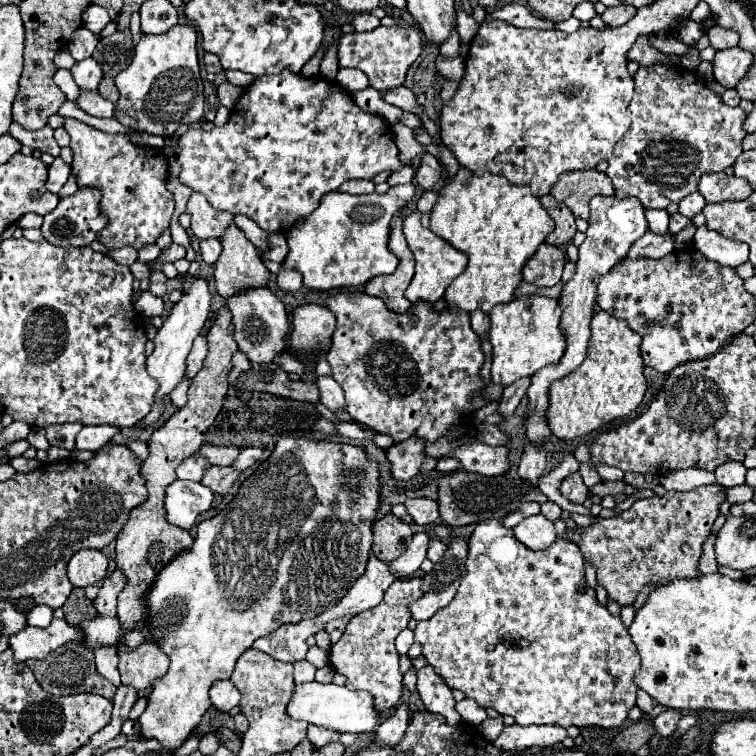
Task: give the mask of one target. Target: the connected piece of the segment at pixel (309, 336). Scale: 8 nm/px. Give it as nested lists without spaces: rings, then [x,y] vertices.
[[[306,304],[306,306],[298,306],[294,310],[294,320],[292,320],[292,334],[290,334],[290,348],[294,354],[298,354],[300,358],[308,356],[308,362],[312,362],[316,366],[316,374],[318,376],[330,376],[330,364],[326,362],[326,354],[330,350],[330,340],[332,340],[332,332],[336,326],[336,316],[334,312],[330,312],[324,305]]]

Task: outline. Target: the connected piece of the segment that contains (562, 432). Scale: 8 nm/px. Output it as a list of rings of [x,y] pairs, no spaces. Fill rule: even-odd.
[[[598,312],[592,318],[590,342],[584,362],[578,370],[570,372],[550,388],[550,404],[546,410],[546,422],[552,434],[560,440],[574,440],[590,434],[602,424],[628,416],[640,406],[646,394],[646,378],[642,374],[644,364],[640,356],[640,336],[626,328],[624,320]]]

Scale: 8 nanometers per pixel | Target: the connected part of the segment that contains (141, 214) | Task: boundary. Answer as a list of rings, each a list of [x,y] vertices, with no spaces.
[[[66,118],[64,128],[70,134],[70,148],[74,154],[72,176],[76,176],[78,188],[96,188],[102,194],[100,212],[102,212],[102,216],[108,218],[108,224],[98,234],[98,242],[102,242],[106,248],[132,246],[136,250],[144,248],[146,244],[156,244],[156,240],[168,228],[168,222],[174,212],[172,192],[166,190],[168,158],[166,158],[164,150],[150,148],[150,146],[138,146],[126,134],[106,134],[106,132],[100,132],[100,130],[88,126],[88,124],[82,124],[74,118]]]

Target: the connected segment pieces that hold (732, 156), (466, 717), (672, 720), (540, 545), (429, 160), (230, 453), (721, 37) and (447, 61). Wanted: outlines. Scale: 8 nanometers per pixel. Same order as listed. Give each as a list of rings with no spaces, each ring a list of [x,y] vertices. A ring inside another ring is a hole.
[[[658,64],[656,68],[640,66],[634,74],[634,82],[634,98],[628,106],[632,112],[632,124],[624,138],[614,146],[606,174],[614,184],[616,198],[634,196],[644,208],[666,208],[668,204],[680,202],[684,196],[696,192],[702,174],[722,172],[734,164],[742,154],[746,112],[740,106],[726,106],[716,92],[704,86],[700,78],[686,68],[666,68],[666,64]]]
[[[470,698],[456,702],[456,712],[462,716],[464,722],[468,722],[472,726],[478,726],[486,720],[486,710],[482,706],[478,706],[476,700],[470,700]]]
[[[666,710],[654,718],[654,726],[663,737],[671,735],[677,727],[678,720],[686,714],[686,710]]]
[[[536,514],[526,520],[522,520],[514,528],[516,538],[530,550],[544,550],[556,542],[556,530],[554,522],[550,522],[546,516]]]
[[[424,152],[414,178],[416,178],[416,182],[418,182],[418,186],[422,190],[430,190],[440,180],[440,164],[438,164],[438,160],[432,154]]]
[[[204,444],[200,448],[200,454],[206,456],[210,460],[210,464],[214,466],[232,466],[234,460],[238,458],[240,448],[238,446],[212,446],[212,444]]]
[[[722,26],[710,28],[708,38],[710,38],[710,42],[712,42],[712,48],[716,48],[716,50],[724,50],[724,48],[738,46],[738,40],[740,40],[740,36],[738,36],[736,30],[722,28]]]
[[[438,56],[436,58],[436,68],[438,72],[444,76],[444,78],[450,78],[450,80],[456,80],[460,82],[462,76],[464,76],[464,58],[462,56],[456,56],[456,58],[448,58],[448,56]]]

